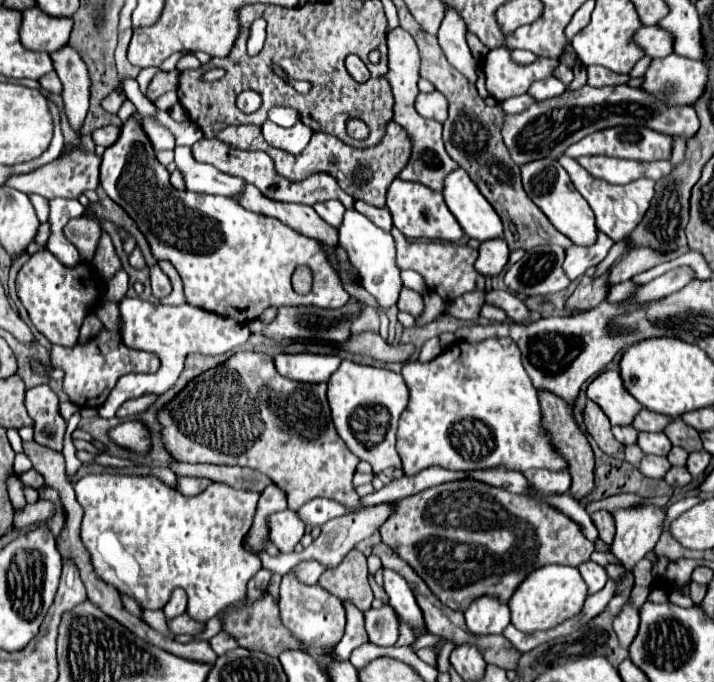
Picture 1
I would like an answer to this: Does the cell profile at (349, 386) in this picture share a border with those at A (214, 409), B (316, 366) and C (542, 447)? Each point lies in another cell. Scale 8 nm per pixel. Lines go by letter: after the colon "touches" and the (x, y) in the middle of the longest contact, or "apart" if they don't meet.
A: touches (335, 428)
B: touches (335, 370)
C: touches (401, 412)

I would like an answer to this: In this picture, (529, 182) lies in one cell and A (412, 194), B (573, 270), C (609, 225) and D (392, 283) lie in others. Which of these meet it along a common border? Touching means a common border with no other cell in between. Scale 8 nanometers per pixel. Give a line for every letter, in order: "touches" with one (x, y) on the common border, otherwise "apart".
A: apart
B: touches (588, 245)
C: touches (579, 193)
D: apart

